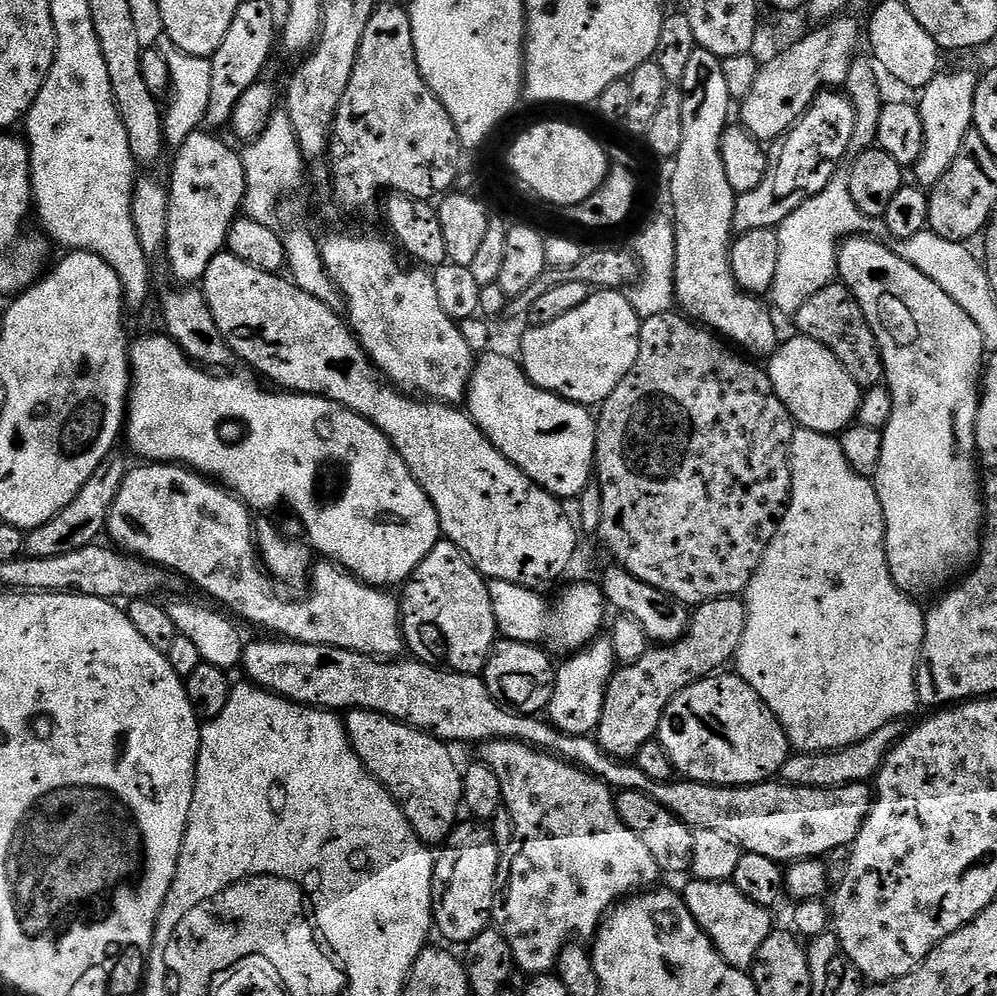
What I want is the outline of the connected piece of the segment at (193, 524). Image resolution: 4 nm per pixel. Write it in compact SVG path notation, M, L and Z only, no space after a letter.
M148 462L140 467L144 468L133 467L129 471L108 515L106 532L107 535L112 535L111 543L117 549L147 560L149 564L158 564L161 568L184 577L189 585L197 584L202 591L209 592L217 600L217 605L225 604L220 606L227 609L233 617L241 621L244 619L248 624L257 624L268 631L265 633L275 634L285 641L329 644L377 658L396 658L401 655L405 643L400 630L400 605L397 597L388 593L391 591L363 583L352 573L331 562L320 562L310 573L308 593L305 594L304 601L295 604L292 600L283 600L276 593L277 585L260 563L256 551L254 516L244 501L209 477L179 464Z

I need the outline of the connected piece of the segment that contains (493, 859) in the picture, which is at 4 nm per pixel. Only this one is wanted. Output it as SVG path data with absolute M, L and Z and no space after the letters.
M457 823L452 829L432 862L432 923L449 945L459 946L469 944L492 924L494 886L502 855L501 845L492 841L487 823L464 823Z

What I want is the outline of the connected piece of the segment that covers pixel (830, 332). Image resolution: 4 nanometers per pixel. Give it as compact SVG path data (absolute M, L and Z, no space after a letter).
M830 283L818 290L818 294L806 298L806 302L802 302L796 311L794 323L799 335L814 338L814 342L822 342L822 346L826 346L826 350L830 350L830 354L834 354L834 358L846 366L846 374L850 374L850 378L854 378L861 389L870 389L883 381L884 363L874 334L866 322L866 314L862 314L862 306L858 306L854 294L843 283Z

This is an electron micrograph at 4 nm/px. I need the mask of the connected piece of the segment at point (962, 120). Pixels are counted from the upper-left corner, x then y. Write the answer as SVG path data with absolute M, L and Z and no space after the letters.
M941 71L925 86L918 96L918 107L922 118L924 145L922 154L916 160L914 171L915 183L920 186L937 184L950 170L954 157L962 147L962 138L973 131L972 111L974 110L974 94L976 93L977 73Z

